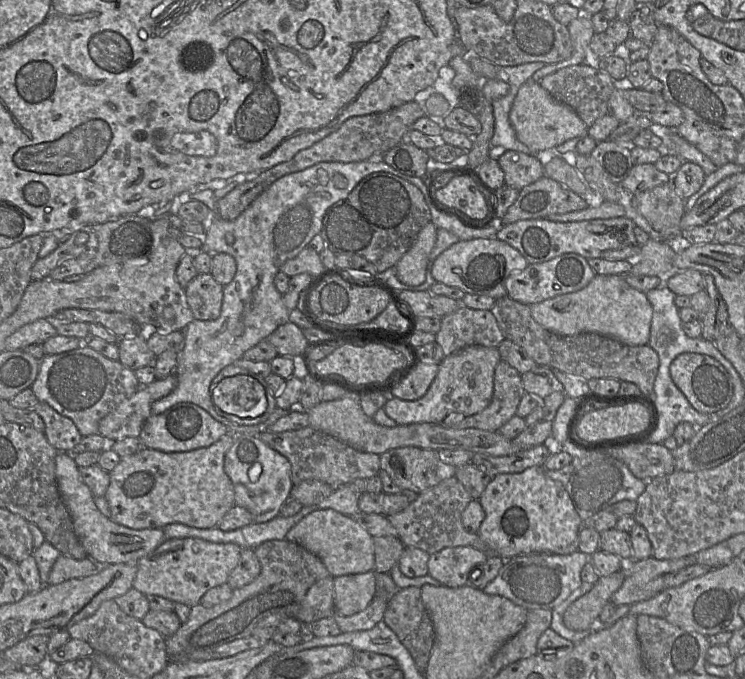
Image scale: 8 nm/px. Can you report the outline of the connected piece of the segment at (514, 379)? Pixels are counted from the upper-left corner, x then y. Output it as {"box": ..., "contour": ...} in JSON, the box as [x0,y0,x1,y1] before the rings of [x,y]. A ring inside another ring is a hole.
{"box":[439,360,525,431],"contour":[[[501,360],[495,368],[494,390],[490,404],[472,416],[447,417],[439,424],[446,428],[478,428],[487,431],[499,431],[507,421],[516,415],[525,393],[521,374]]]}

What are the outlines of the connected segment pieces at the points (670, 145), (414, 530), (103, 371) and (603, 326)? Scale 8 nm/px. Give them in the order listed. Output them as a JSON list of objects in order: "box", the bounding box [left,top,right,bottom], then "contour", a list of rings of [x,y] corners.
[{"box":[651,125,718,176],"contour":[[[651,125],[651,130],[661,138],[664,153],[675,155],[682,161],[693,162],[699,165],[706,176],[718,168],[708,157],[679,135],[676,131],[677,129],[671,129],[662,125]]]},{"box":[386,476,495,555],"contour":[[[456,476],[420,493],[416,500],[401,512],[386,516],[398,532],[405,547],[414,547],[429,554],[448,547],[473,547],[489,555],[495,555],[477,533],[469,533],[462,524],[462,513],[473,500]]]},{"box":[30,345,140,437],"contour":[[[86,345],[54,355],[44,355],[39,361],[38,375],[30,389],[39,402],[52,407],[60,415],[73,421],[83,437],[99,433],[100,420],[112,412],[124,400],[132,397],[140,388],[134,371],[124,367],[119,361],[110,360]]]},{"box":[530,274,653,346],"contour":[[[596,274],[583,289],[530,305],[533,319],[561,335],[597,333],[630,346],[648,345],[653,309],[644,292],[629,286],[624,276]]]}]

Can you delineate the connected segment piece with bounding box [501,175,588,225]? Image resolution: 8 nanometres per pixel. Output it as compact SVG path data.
M544 175L519 191L516 201L502 217L501 225L581 211L587 207L581 196Z

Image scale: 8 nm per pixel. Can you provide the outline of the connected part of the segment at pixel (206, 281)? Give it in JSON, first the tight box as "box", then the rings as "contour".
{"box":[184,273,223,320],"contour":[[[210,273],[198,274],[184,288],[194,319],[216,320],[221,312],[223,286]]]}

